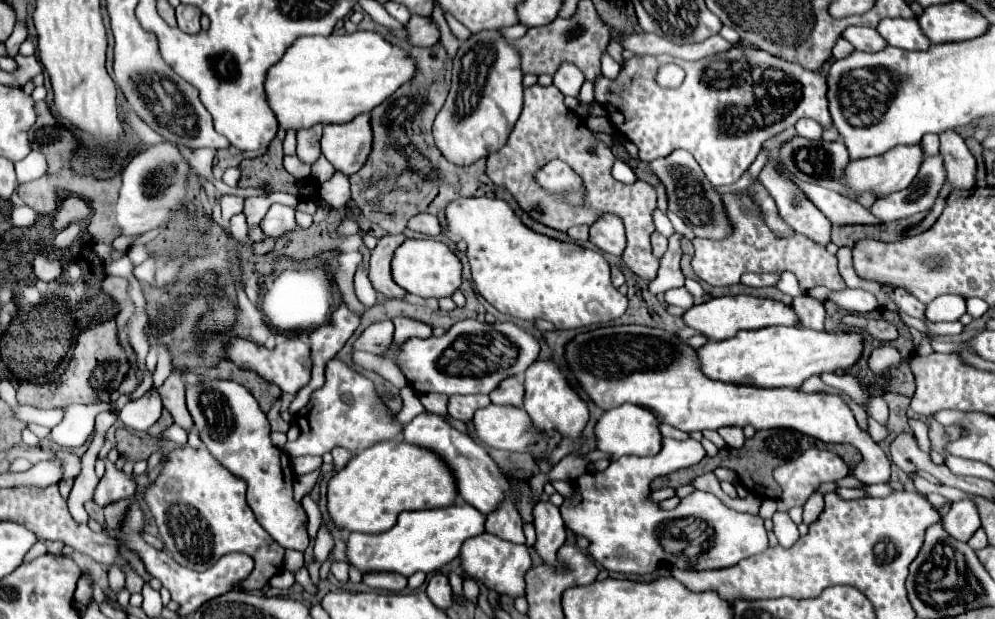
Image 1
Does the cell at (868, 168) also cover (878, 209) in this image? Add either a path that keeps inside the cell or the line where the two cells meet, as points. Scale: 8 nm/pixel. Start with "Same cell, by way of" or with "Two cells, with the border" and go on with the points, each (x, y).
Two cells, with the border (877, 198), (886, 197), (886, 195), (894, 193), (894, 191), (901, 191), (909, 187), (919, 173), (926, 155)

